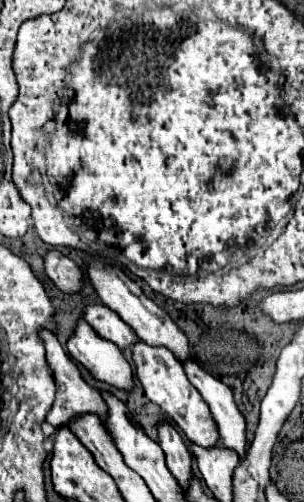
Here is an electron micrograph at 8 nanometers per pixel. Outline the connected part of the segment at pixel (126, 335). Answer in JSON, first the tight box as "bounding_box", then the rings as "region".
{"bounding_box":[85,304,139,350],"region":[[[93,304],[85,308],[85,320],[93,326],[97,336],[117,344],[119,350],[127,350],[139,342],[137,334],[125,324],[113,310],[103,304]]]}

